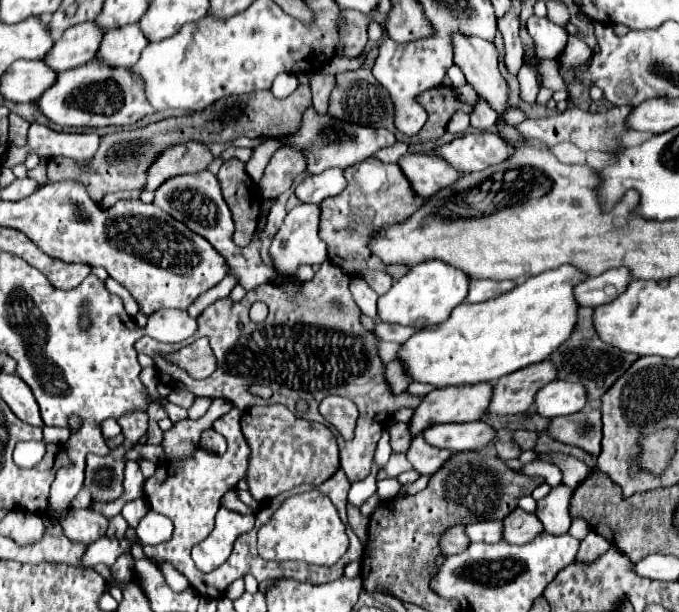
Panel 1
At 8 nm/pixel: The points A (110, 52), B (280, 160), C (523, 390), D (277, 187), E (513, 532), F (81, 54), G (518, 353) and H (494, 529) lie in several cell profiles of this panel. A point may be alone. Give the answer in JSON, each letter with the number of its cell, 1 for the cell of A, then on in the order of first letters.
{"A":1,"B":2,"C":3,"D":2,"E":4,"F":5,"G":6,"H":7}

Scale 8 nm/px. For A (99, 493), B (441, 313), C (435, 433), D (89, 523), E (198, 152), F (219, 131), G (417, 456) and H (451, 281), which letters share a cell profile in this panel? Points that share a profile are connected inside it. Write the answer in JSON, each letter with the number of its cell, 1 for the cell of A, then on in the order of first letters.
{"A":1,"B":2,"C":3,"D":4,"E":5,"F":6,"G":7,"H":2}

